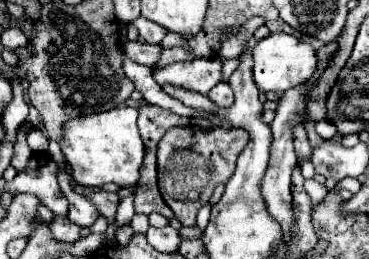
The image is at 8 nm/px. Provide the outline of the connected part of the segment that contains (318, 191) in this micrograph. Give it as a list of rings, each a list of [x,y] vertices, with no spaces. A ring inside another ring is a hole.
[[[307,179],[304,182],[306,192],[312,200],[312,207],[317,206],[327,195],[328,190],[324,184],[320,184],[314,179]]]

